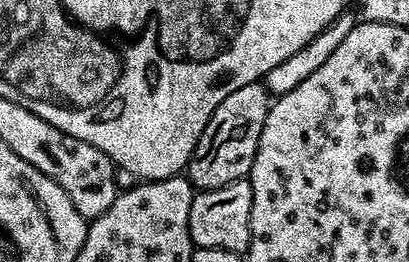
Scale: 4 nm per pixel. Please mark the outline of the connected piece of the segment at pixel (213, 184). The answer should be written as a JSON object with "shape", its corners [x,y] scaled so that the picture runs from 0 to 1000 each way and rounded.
{"shape":[[[616,313],[594,321],[594,336],[575,336],[575,351],[516,427],[516,458],[506,458],[506,489],[496,489],[496,519],[487,519],[487,550],[477,550],[457,637],[457,676],[482,725],[545,718],[545,702],[606,679],[614,626],[623,626],[633,519],[660,401],[658,347],[638,313]]]}

